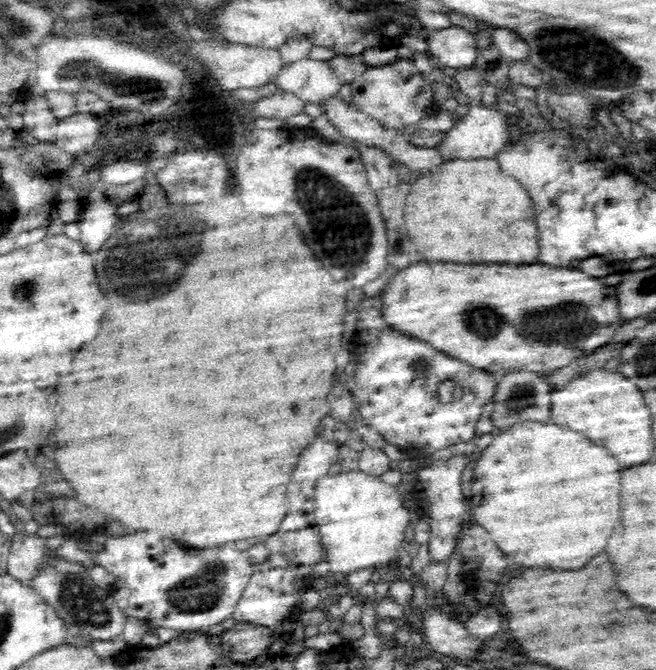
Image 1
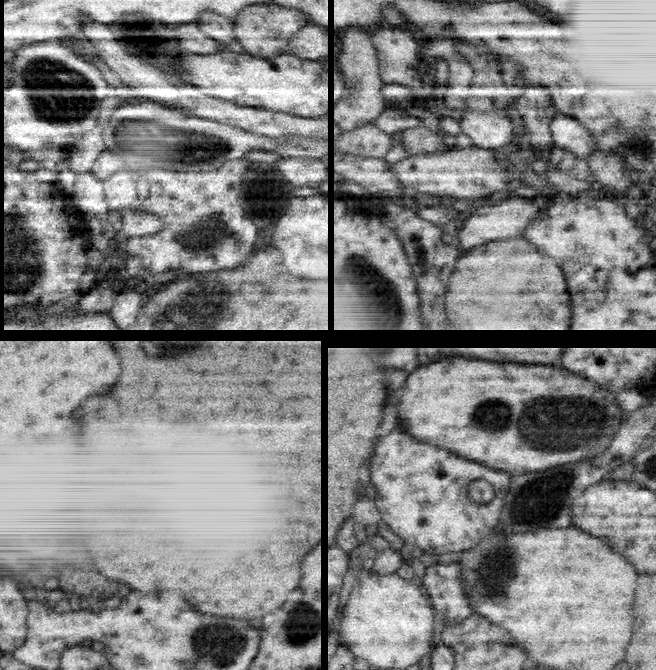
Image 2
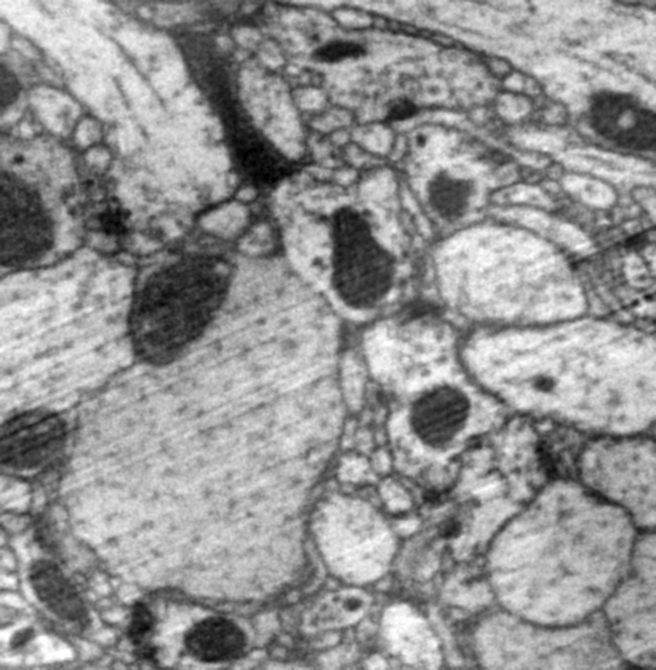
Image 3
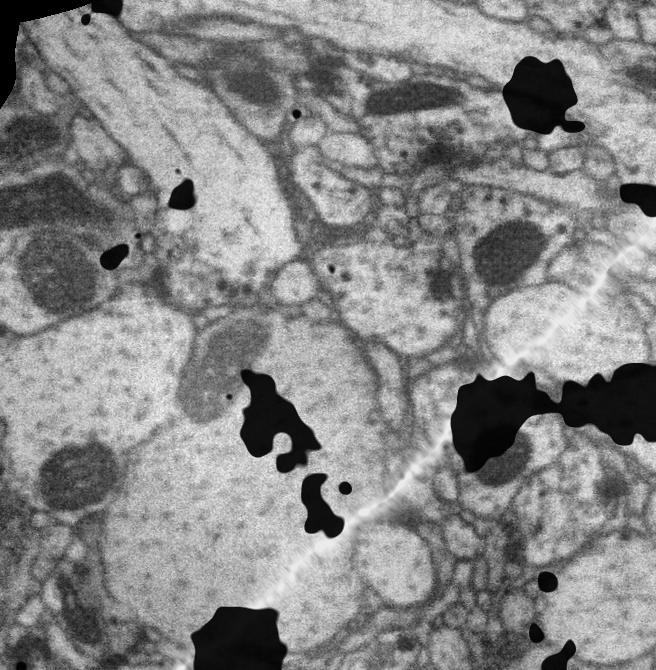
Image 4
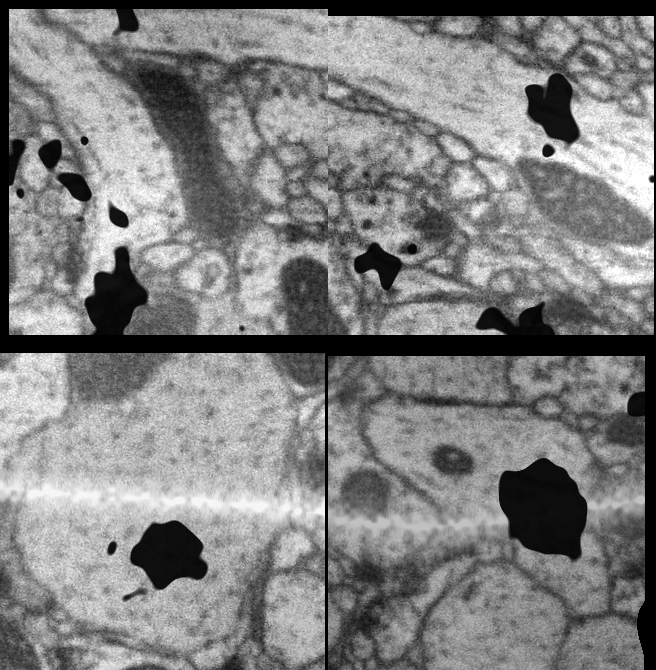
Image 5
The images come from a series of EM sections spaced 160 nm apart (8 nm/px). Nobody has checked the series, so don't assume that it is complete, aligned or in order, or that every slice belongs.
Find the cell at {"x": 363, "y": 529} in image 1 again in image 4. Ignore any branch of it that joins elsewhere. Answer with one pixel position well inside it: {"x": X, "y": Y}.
{"x": 396, "y": 562}

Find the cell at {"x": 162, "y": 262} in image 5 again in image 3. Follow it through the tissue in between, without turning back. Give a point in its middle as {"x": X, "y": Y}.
{"x": 230, "y": 221}

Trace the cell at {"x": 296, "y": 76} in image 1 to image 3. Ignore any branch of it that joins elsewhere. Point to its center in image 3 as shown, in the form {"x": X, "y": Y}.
{"x": 378, "y": 139}

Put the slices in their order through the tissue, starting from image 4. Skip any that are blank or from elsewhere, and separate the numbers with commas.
4, 3, 5, 1, 2

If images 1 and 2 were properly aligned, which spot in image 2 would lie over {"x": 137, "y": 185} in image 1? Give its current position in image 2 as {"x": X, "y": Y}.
{"x": 179, "y": 245}

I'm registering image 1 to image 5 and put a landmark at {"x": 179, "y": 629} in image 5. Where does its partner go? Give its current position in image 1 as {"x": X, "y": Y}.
{"x": 228, "y": 533}

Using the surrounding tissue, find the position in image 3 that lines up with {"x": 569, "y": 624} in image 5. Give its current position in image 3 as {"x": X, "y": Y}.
{"x": 632, "y": 534}

